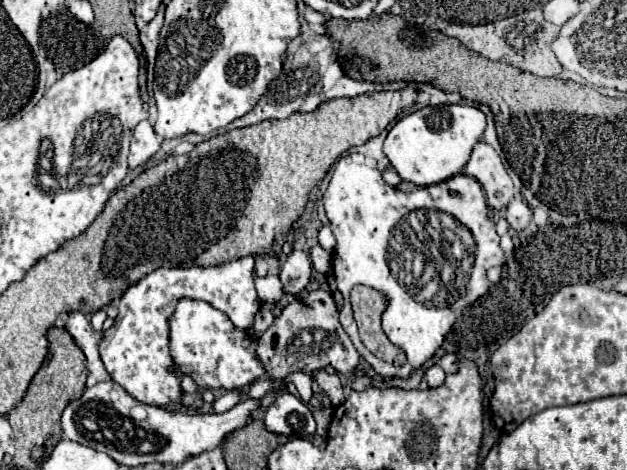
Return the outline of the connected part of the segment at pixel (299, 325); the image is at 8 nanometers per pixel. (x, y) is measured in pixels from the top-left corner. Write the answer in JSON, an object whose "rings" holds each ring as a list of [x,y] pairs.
{"rings":[[[324,289],[312,291],[306,297],[306,301],[296,299],[294,303],[290,303],[282,311],[282,315],[274,319],[268,331],[260,337],[256,357],[260,359],[260,363],[264,363],[266,377],[274,383],[274,391],[266,393],[260,399],[260,415],[264,415],[264,411],[280,395],[282,381],[286,375],[296,373],[296,371],[314,373],[316,369],[320,371],[326,365],[332,365],[338,373],[352,375],[360,363],[360,353],[356,351],[356,347],[352,345],[350,337],[346,335],[346,331],[342,329],[338,321],[338,309],[336,309],[334,297],[330,291],[324,291]]]}

